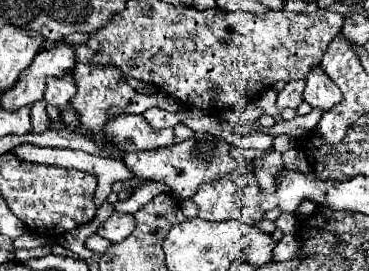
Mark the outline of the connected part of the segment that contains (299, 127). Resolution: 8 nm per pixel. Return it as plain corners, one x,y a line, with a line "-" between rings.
313,108
313,110
311,110
309,114
305,114
305,116
295,116
293,120
279,120
279,122
277,122
275,126
271,126
271,128
261,128
257,122
255,122
255,124
249,124
249,126
255,128
255,130
261,130
261,132
267,132
267,134
271,134
271,136
277,136
277,134
303,136
303,134
315,130
315,126
317,126
321,114
323,114
323,110
319,112
317,108

